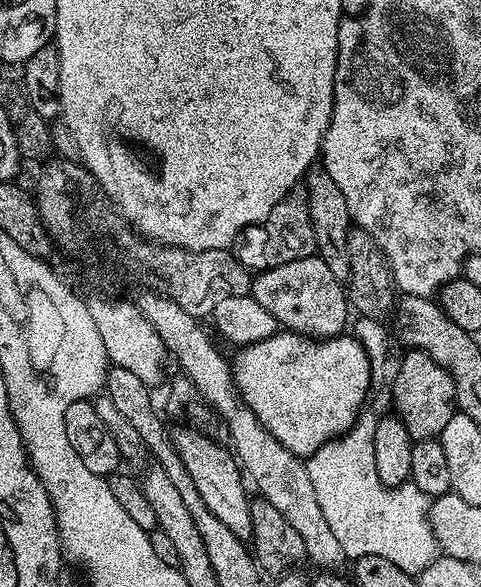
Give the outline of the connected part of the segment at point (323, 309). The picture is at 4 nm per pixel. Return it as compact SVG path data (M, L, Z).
M317 256L289 260L289 264L258 271L252 277L250 295L257 300L257 304L261 304L261 308L266 308L277 319L284 331L292 334L306 334L309 338L337 338L346 331L343 329L346 326L348 329L349 326L349 318L347 322L349 303L344 283L339 282L337 276L333 276L333 272L329 272L325 260L321 260Z

